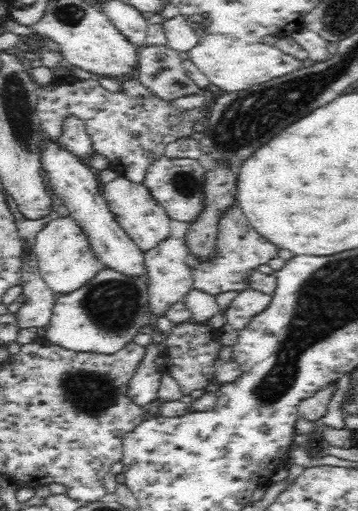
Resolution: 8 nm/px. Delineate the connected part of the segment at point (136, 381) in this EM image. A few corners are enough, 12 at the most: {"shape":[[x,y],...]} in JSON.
{"shape":[[151,343],[129,382],[129,397],[137,405],[155,402],[162,372],[153,361],[161,355]]}

